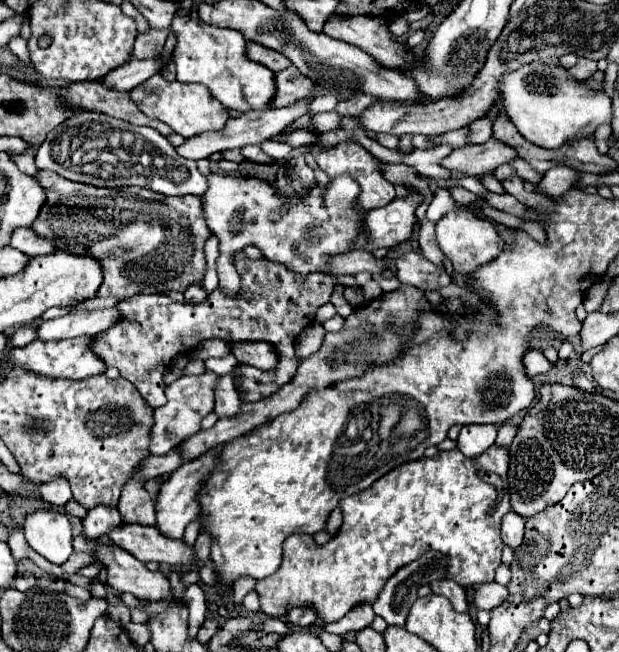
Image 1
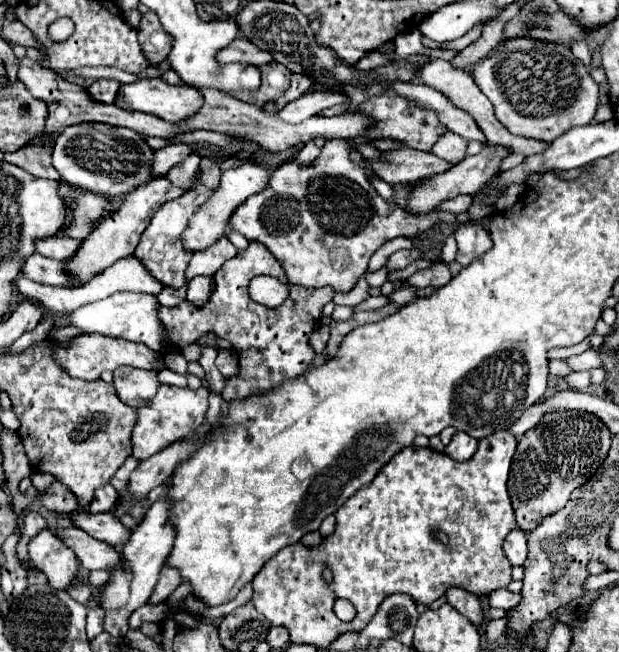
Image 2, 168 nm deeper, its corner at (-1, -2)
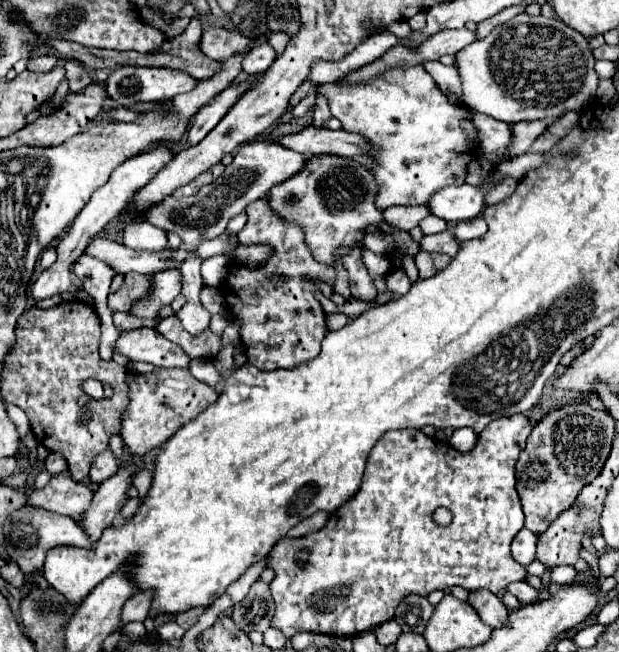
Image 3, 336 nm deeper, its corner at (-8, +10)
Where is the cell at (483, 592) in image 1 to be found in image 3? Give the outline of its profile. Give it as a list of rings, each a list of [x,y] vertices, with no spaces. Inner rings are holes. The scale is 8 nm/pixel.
[[[520,580],[520,582],[512,582],[508,586],[508,590],[520,600],[520,604],[534,604],[534,602],[540,602],[540,592],[534,590],[526,580]]]

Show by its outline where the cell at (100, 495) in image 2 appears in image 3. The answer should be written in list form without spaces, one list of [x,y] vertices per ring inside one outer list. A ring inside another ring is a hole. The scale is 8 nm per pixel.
[[[106,448],[104,452],[100,452],[100,456],[96,456],[96,460],[92,460],[92,468],[90,468],[90,480],[102,484],[104,480],[108,480],[110,476],[114,476],[118,472],[118,462],[112,454],[110,448]]]

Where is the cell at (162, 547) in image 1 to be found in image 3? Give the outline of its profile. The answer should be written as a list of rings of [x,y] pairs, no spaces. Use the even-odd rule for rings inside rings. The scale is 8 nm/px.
[[[64,470],[62,474],[52,476],[50,482],[40,490],[26,488],[24,496],[26,496],[26,504],[32,508],[50,510],[76,520],[82,518],[94,494],[88,490],[86,484],[74,482],[70,478],[70,472]]]

